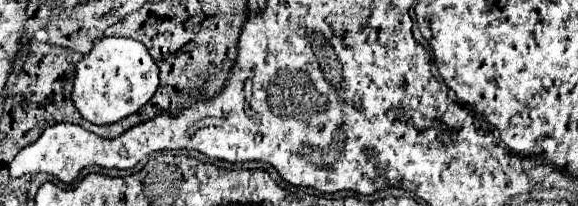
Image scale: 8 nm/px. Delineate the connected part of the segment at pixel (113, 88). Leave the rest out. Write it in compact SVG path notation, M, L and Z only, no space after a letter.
M104 37L76 65L72 101L80 115L96 125L116 123L150 101L158 87L158 69L144 45L126 37Z

